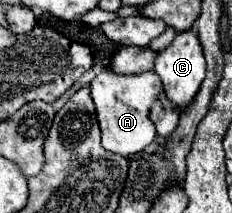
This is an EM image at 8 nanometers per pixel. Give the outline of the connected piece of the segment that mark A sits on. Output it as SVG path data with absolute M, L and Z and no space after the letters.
M114 72L98 74L90 84L90 96L102 130L102 146L110 152L130 156L152 144L156 140L156 128L150 120L150 106L160 92L162 82L156 72L142 72L136 76L120 76Z

